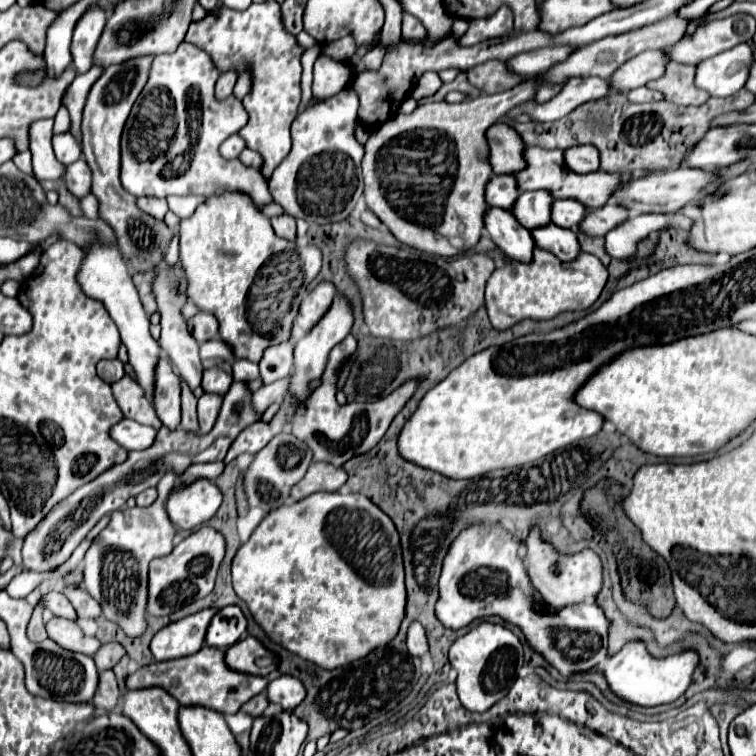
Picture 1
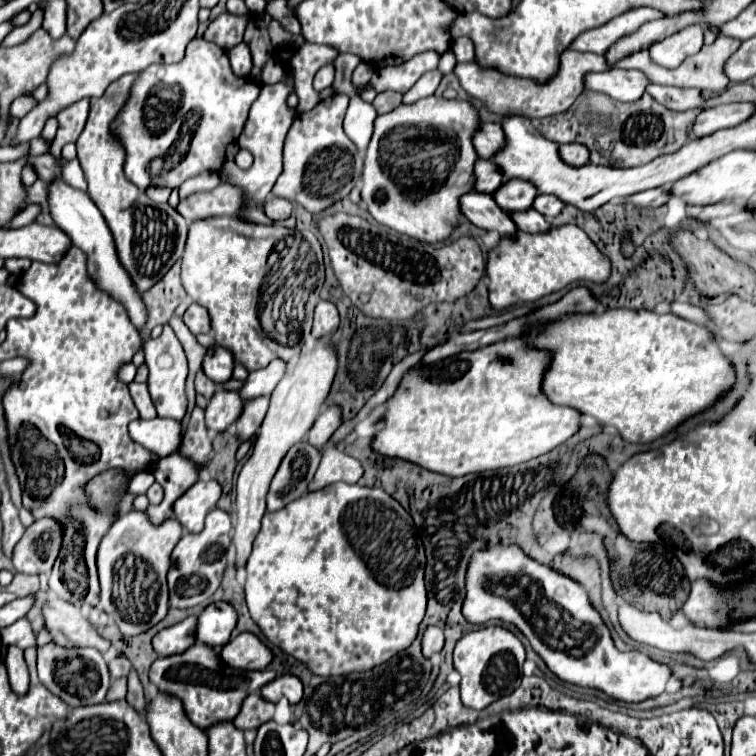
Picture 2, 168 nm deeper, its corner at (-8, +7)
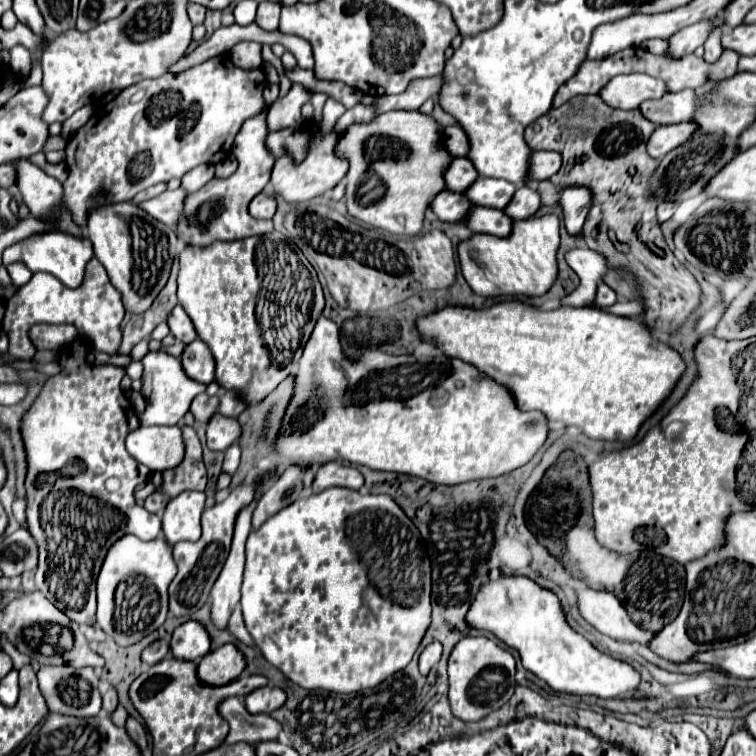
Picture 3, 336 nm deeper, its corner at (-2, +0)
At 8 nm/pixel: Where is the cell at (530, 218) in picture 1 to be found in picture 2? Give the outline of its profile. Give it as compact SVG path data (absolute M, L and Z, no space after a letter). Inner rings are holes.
M521 178L503 182L503 186L499 186L499 190L495 190L493 194L497 206L503 206L503 210L507 212L517 212L517 210L521 212L531 208L535 196L537 196L535 186L531 186L531 182L523 182Z

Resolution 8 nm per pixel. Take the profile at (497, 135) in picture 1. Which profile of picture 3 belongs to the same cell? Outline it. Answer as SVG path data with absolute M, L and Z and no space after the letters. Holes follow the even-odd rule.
M445 127L445 149L453 157L467 157L469 153L469 137L461 127Z

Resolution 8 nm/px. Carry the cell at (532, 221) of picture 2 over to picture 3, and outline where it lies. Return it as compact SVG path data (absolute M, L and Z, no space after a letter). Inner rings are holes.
M473 207L473 217L469 217L469 225L467 227L475 229L477 233L509 237L511 229L513 229L513 219L505 211Z

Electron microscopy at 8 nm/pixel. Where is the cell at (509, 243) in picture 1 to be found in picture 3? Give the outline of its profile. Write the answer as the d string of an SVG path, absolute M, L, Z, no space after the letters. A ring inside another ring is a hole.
M445 189L445 193L439 193L435 199L433 199L433 213L441 219L441 221L447 221L447 223L459 223L459 221L465 221L469 217L469 211L471 211L473 203L465 197L465 195L457 195L449 189Z

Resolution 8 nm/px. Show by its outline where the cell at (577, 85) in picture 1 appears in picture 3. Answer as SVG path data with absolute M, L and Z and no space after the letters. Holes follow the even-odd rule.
M641 73L617 75L599 91L601 99L613 109L637 109L643 101L663 97L665 93L663 81Z

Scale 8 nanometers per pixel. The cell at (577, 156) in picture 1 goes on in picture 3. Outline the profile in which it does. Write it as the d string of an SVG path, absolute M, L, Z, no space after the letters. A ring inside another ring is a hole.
M535 151L533 153L533 169L531 169L531 179L533 181L543 181L551 179L563 165L563 157L557 151Z

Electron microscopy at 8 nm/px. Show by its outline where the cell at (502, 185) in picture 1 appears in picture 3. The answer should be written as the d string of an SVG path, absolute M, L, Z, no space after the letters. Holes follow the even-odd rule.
M457 157L445 173L445 183L453 193L465 193L473 185L473 181L477 181L477 177L479 173L473 163L465 157Z

